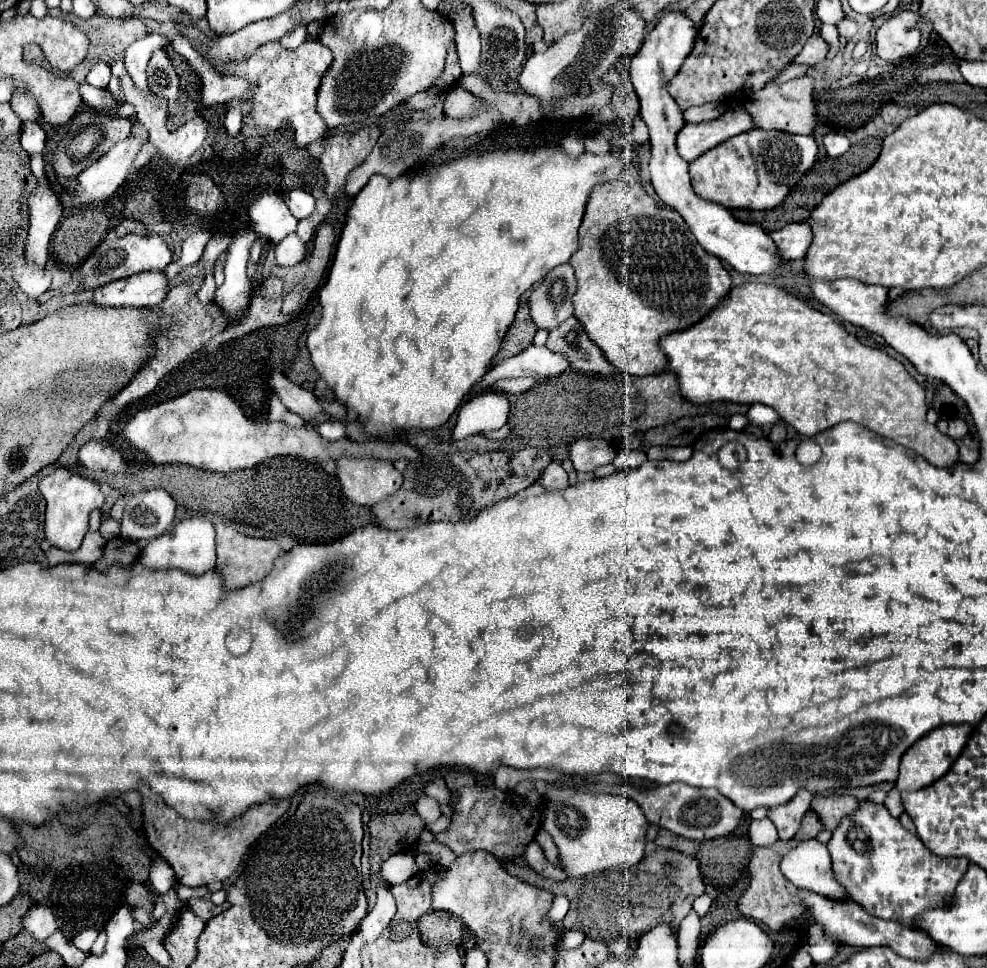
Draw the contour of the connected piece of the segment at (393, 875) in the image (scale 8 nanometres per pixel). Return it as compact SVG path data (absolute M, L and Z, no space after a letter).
M395 854L391 858L387 858L383 862L381 868L381 876L389 882L389 884L403 884L407 882L411 876L415 876L419 872L413 854Z

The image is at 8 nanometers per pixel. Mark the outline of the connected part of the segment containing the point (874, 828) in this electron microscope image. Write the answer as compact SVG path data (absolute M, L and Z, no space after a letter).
M859 800L859 806L853 814L843 816L837 828L831 834L831 840L827 842L831 860L833 860L833 874L835 880L845 888L847 896L855 902L859 902L867 912L873 916L895 920L905 928L915 928L915 918L919 918L927 910L945 908L953 902L955 888L963 880L969 860L967 858L941 858L935 856L929 848L925 848L923 840L919 836L907 832L897 818L889 814L889 810L883 804L873 804L871 800Z

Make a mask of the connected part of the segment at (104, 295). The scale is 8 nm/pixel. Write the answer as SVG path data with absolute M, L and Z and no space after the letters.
M139 272L135 276L115 280L115 284L101 286L93 298L101 306L133 306L153 308L159 306L171 290L165 272Z

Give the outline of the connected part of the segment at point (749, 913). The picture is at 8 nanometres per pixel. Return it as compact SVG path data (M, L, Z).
M807 812L807 816L803 818L803 824L799 828L799 832L791 838L791 840L777 840L775 844L771 846L757 846L753 850L753 856L747 864L747 874L749 874L749 886L747 890L741 894L739 902L737 902L737 910L745 916L745 918L751 918L751 920L757 920L757 922L763 922L767 924L771 930L781 930L789 920L795 920L799 918L805 908L801 906L799 898L797 898L797 886L791 884L785 876L781 876L781 870L779 870L779 862L781 858L791 850L795 848L799 842L803 840L809 840L809 838L815 838L817 832L821 830L821 822L819 818L813 814L813 812Z

